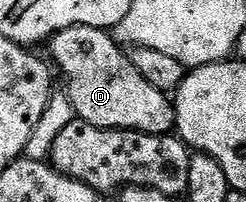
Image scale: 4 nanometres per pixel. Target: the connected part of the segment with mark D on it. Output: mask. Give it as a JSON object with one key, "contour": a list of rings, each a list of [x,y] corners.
{"contour":[[[75,25],[71,29],[63,29],[58,35],[48,40],[48,58],[53,58],[52,66],[61,70],[65,78],[63,94],[71,101],[73,114],[76,118],[87,121],[96,127],[102,127],[108,131],[142,131],[148,135],[168,135],[174,130],[173,105],[170,96],[166,92],[155,89],[155,85],[147,85],[143,77],[131,62],[128,54],[124,55],[122,44],[106,28],[88,27],[87,25]]]}

